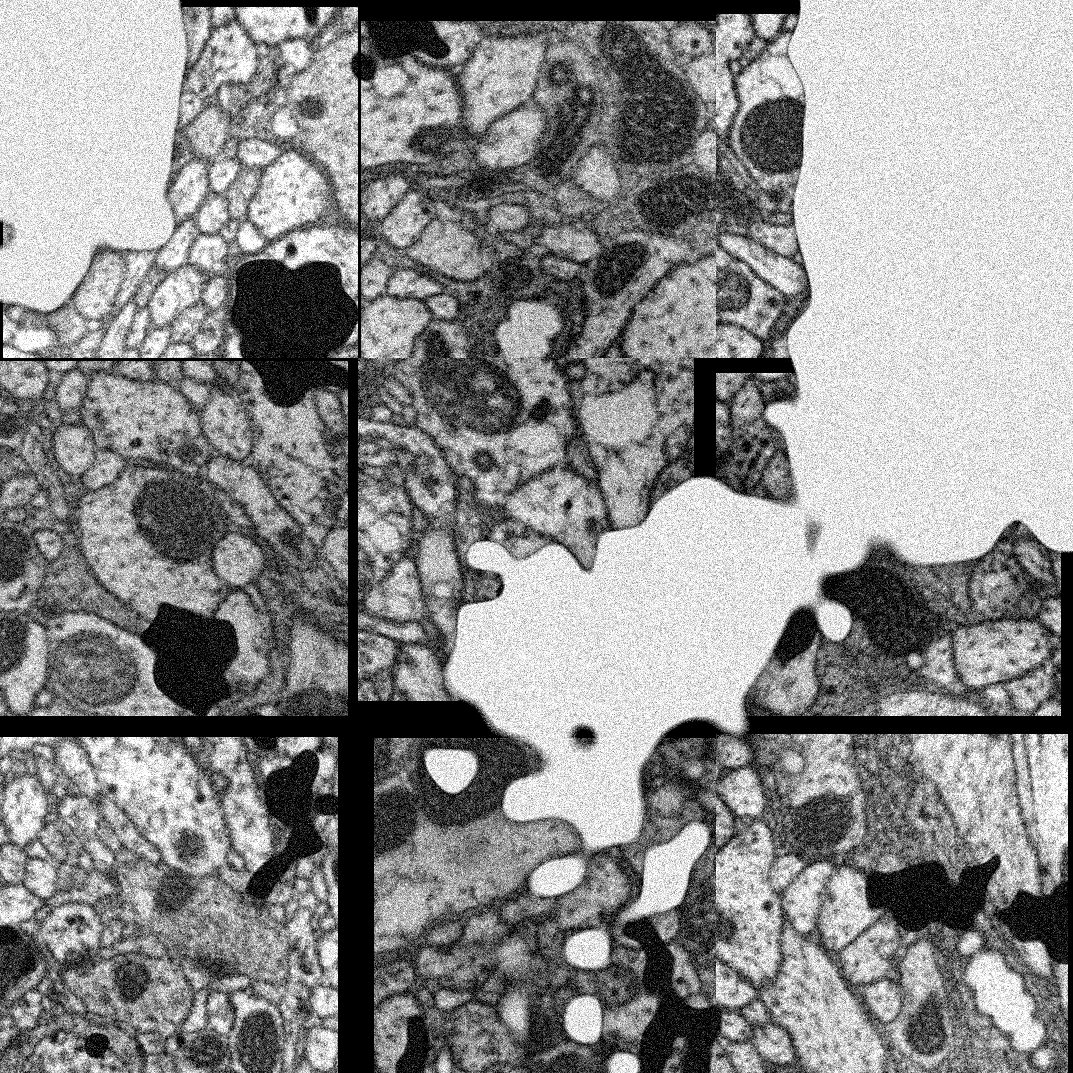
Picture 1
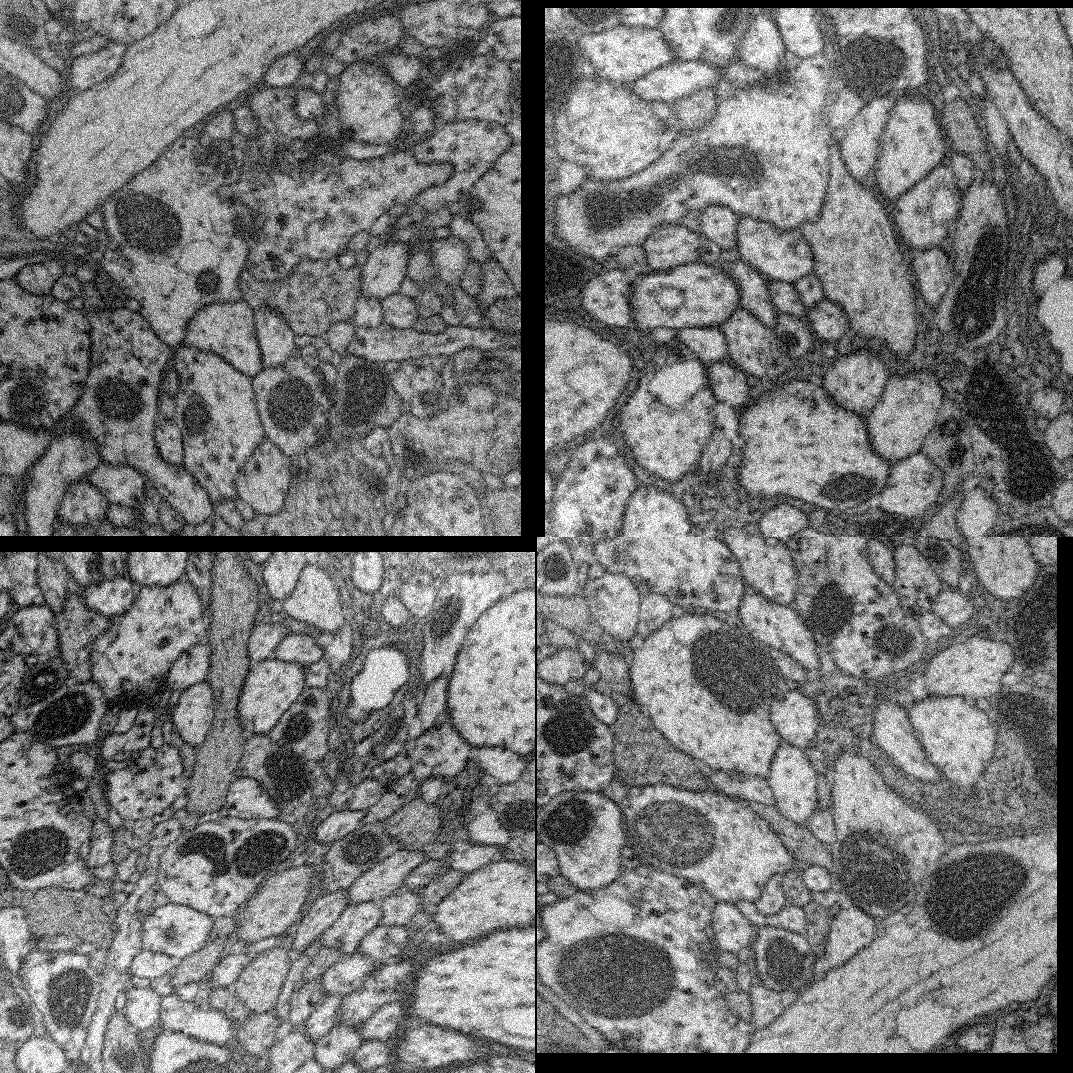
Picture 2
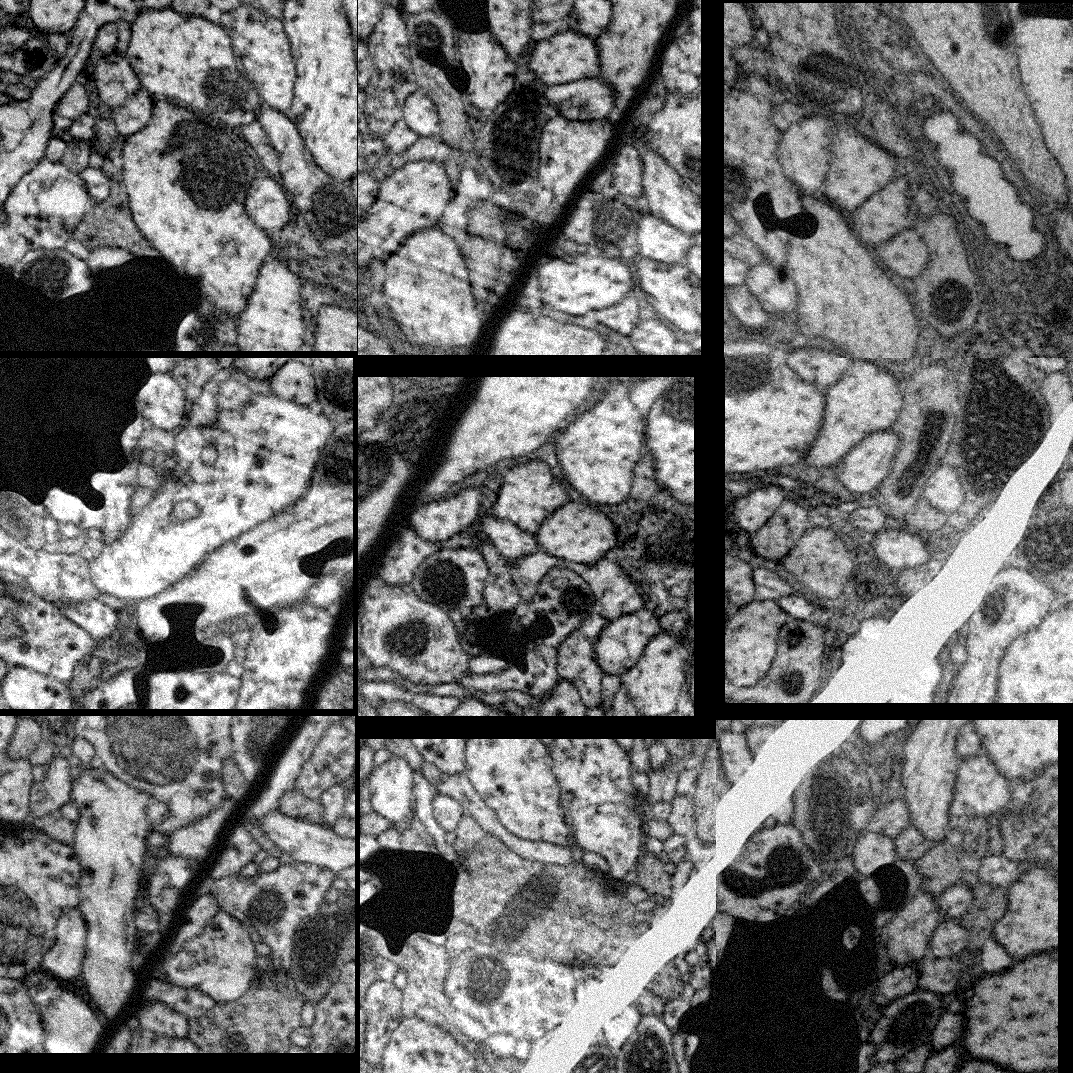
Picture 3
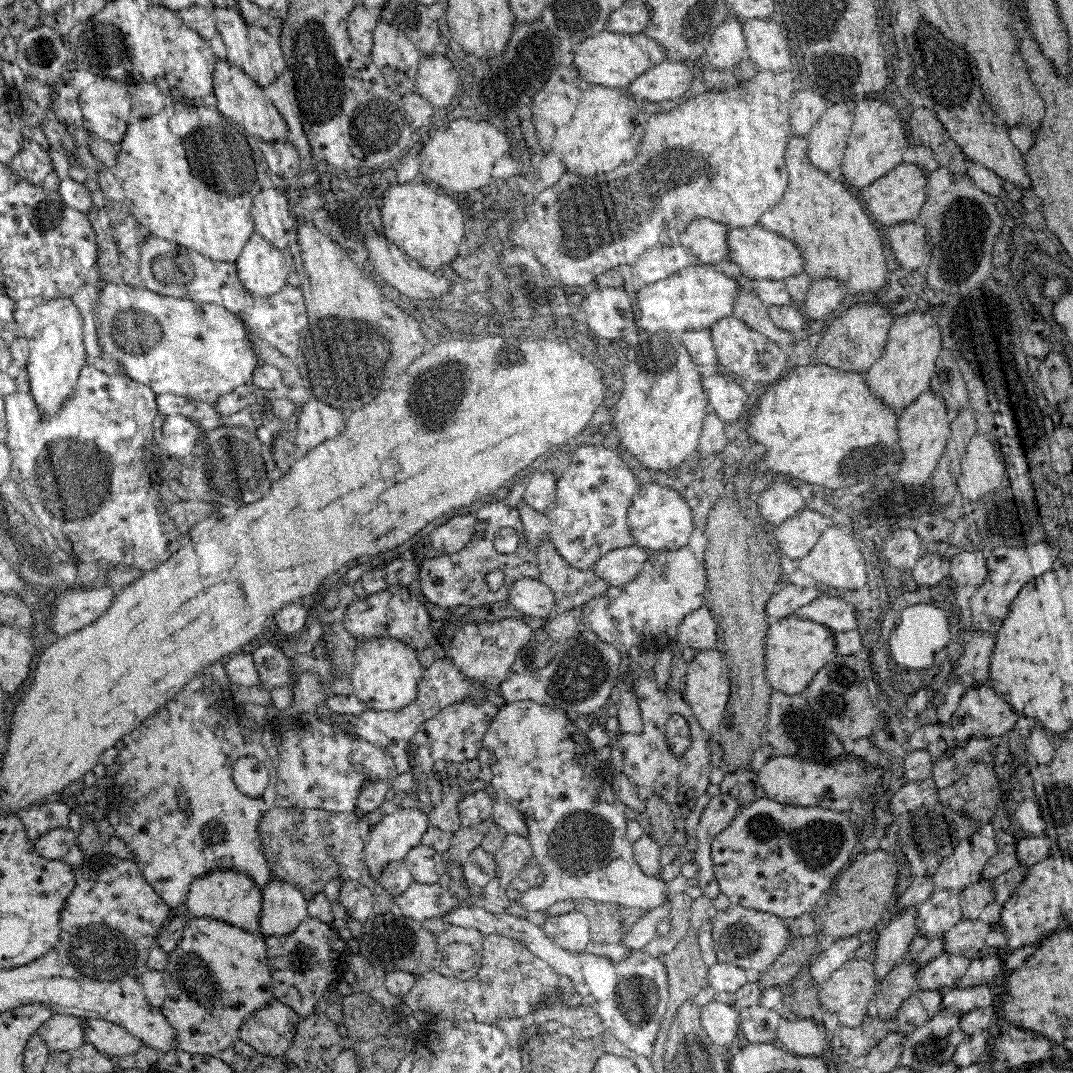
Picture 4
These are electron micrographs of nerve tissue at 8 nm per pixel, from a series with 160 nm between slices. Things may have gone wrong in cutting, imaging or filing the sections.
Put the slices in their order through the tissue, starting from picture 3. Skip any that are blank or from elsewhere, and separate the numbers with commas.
3, 1, 2, 4

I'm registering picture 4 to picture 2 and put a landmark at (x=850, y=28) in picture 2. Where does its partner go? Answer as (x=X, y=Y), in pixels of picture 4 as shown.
(x=810, y=41)

